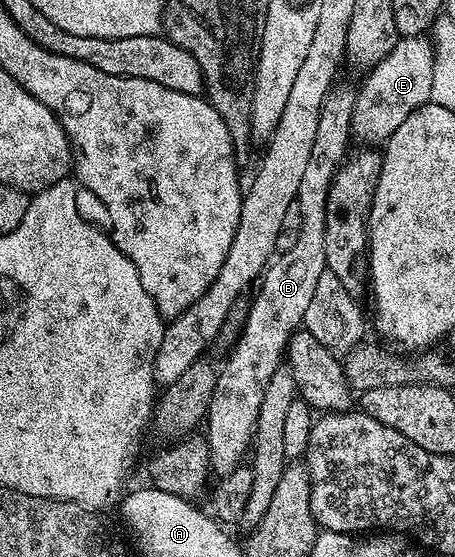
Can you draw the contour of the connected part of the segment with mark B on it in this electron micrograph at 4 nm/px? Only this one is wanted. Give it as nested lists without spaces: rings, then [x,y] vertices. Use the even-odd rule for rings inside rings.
[[[337,82],[329,91],[318,117],[318,131],[307,160],[307,168],[299,182],[295,199],[302,213],[302,229],[298,229],[298,241],[290,249],[279,252],[268,264],[260,288],[248,307],[244,328],[228,355],[228,360],[219,368],[213,396],[210,397],[206,418],[208,440],[208,466],[217,476],[230,473],[245,462],[252,446],[252,434],[256,431],[258,408],[270,377],[285,362],[290,337],[304,322],[304,314],[313,300],[318,277],[326,265],[326,201],[332,179],[349,154],[348,139],[353,138],[352,114],[357,88],[348,83]]]

